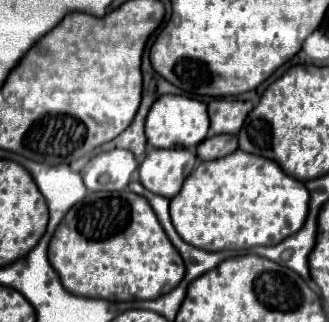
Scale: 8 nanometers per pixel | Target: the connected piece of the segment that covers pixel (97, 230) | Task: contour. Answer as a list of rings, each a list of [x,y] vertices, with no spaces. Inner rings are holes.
[[[130,190],[90,194],[64,216],[48,258],[72,294],[104,300],[150,300],[172,292],[184,278],[184,262],[154,210]]]

